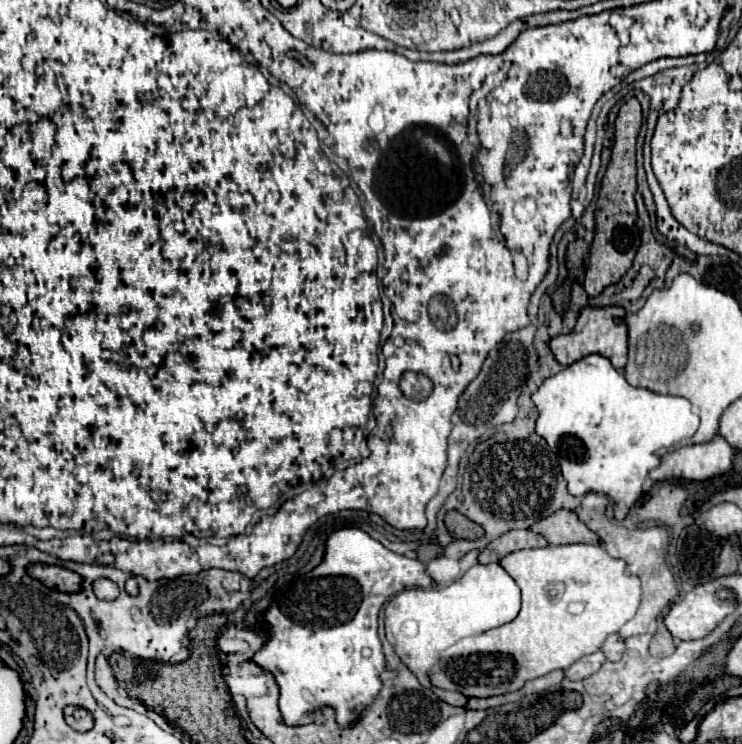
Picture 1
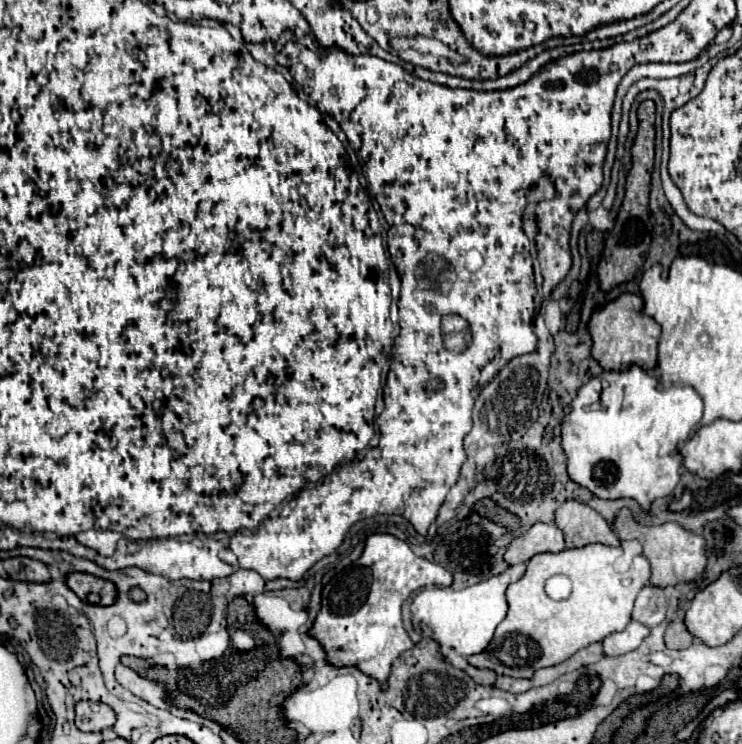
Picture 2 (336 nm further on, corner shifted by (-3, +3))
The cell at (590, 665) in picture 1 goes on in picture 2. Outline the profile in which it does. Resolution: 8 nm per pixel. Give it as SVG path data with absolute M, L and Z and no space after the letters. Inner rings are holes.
M630 622L622 632L616 632L616 634L610 634L608 638L604 638L604 642L602 642L604 654L606 656L628 654L640 646L640 642L648 636L648 632L650 632L648 626L642 626L638 622Z

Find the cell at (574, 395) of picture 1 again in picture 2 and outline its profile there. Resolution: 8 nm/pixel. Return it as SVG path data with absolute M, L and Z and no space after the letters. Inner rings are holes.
M630 366L628 370L620 372L608 370L598 378L606 380L608 384L600 392L600 406L590 410L590 404L584 398L586 394L582 394L570 404L572 410L562 422L562 448L568 458L568 474L576 484L588 488L598 498L632 498L642 506L642 510L648 510L656 498L668 496L678 484L683 457L676 448L678 442L687 440L699 428L702 398L696 394L696 390L692 390L692 386L658 388L656 378L638 366Z

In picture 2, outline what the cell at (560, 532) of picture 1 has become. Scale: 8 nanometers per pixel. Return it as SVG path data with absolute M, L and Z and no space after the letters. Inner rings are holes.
M568 500L556 510L556 526L564 532L566 548L580 548L592 542L606 546L620 546L620 540L608 526L608 522L592 510L588 504Z

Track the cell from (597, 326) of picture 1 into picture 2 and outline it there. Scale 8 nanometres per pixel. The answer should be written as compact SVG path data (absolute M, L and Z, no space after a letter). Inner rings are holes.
M620 294L616 300L608 302L606 306L602 306L600 310L596 310L588 322L588 332L592 334L592 358L604 368L604 370L626 370L630 364L636 364L644 370L654 368L656 366L656 346L658 346L658 324L648 318L642 312L642 298L636 294Z

